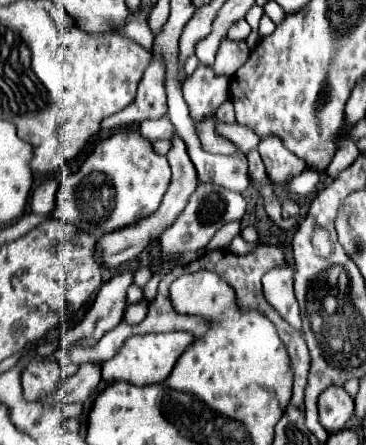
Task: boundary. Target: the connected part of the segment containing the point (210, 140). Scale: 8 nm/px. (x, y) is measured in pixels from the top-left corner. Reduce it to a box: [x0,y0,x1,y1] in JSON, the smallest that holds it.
[198,118,240,156]

